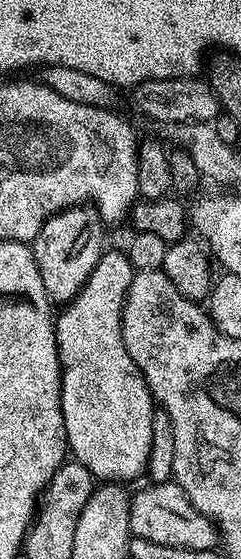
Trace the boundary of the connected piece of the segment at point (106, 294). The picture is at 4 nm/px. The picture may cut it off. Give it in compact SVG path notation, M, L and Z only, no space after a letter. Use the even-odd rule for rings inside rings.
M103 252L92 271L92 275L88 275L84 287L75 297L61 306L62 314L59 312L54 322L58 362L62 368L62 414L64 415L64 427L66 428L66 443L73 460L79 461L84 467L88 467L90 474L102 483L127 483L126 481L132 480L133 477L143 476L147 472L149 451L152 446L152 419L156 410L156 402L153 395L150 394L150 388L144 379L144 375L136 367L136 363L132 363L132 355L128 355L128 347L124 347L124 339L122 338L122 305L126 301L126 292L132 283L135 272L136 270L131 265L130 258L125 252Z

